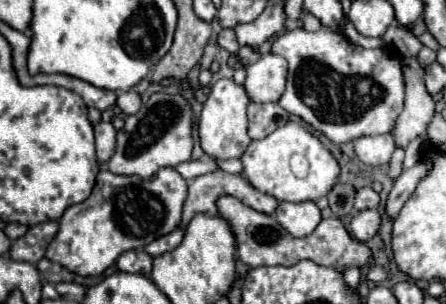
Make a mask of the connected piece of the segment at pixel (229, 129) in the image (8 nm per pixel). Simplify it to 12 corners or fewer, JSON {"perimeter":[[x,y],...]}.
{"perimeter":[[219,79],[199,119],[201,149],[213,159],[241,157],[249,97]]}

